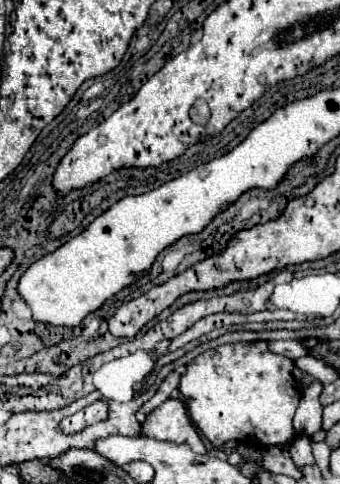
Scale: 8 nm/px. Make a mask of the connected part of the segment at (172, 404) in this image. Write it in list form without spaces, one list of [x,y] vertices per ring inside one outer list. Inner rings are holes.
[[[168,398],[146,416],[142,424],[142,434],[174,444],[190,444],[194,452],[206,454],[206,446],[200,440],[196,428],[192,426],[186,406],[176,398]]]

